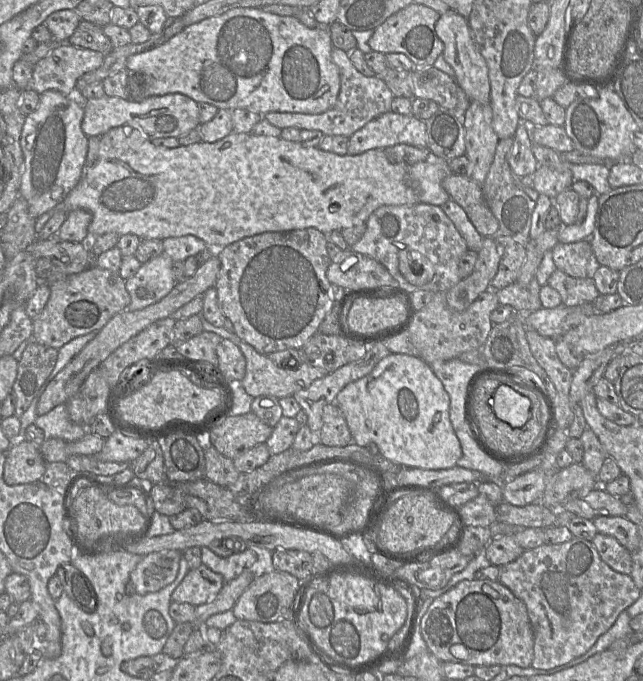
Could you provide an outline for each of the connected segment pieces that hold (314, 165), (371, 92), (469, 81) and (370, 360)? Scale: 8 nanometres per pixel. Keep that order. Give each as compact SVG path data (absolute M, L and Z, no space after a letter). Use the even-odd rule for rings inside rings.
M118 126L110 129L100 136L98 155L92 165L88 165L78 184L66 196L62 207L66 213L84 209L92 214L92 220L88 227L89 235L102 235L115 233L118 236L133 234L141 240L164 240L169 237L181 237L193 235L203 240L210 248L223 248L246 237L258 235L264 232L283 232L305 228L315 228L325 235L334 230L341 231L361 225L366 222L369 215L382 206L415 205L419 203L418 197L407 182L407 167L409 165L390 162L383 149L371 149L358 155L337 155L332 152L322 151L318 147L307 148L297 142L287 141L281 137L255 135L254 133L235 133L213 142L199 142L188 146L167 148L162 145L154 145L148 136L145 136L138 128L132 126Z
M333 47L331 58L338 67L340 76L340 90L332 108L320 114L269 112L262 118L280 129L296 127L300 130L319 130L324 135L341 135L349 138L371 120L391 111L394 95L380 76L367 77L361 74L352 64L348 54L339 48Z
M450 9L441 14L435 24L435 32L444 44L442 55L453 68L457 81L468 99L481 104L490 104L490 81L487 63L480 53L467 19Z
M383 341L366 345L366 353L362 358L328 373L293 395L307 416L307 425L313 434L313 445L320 442L323 408L333 404L346 385L368 375L390 353Z

